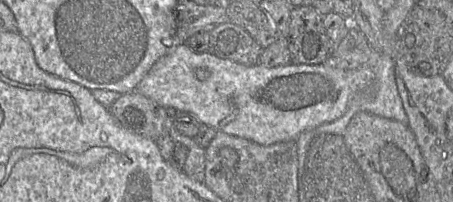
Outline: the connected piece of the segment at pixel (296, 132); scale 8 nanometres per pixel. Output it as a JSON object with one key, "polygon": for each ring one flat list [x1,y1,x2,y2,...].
{"polygon":[[182,43,162,56,151,67,135,91,166,109,177,109,193,114,201,123,217,131,268,146,295,141,302,132,340,118,358,94,370,94,374,79,374,73,368,66,343,70,332,62,318,65,290,63,277,67,265,67,260,64,244,65,208,52,196,53]]}

